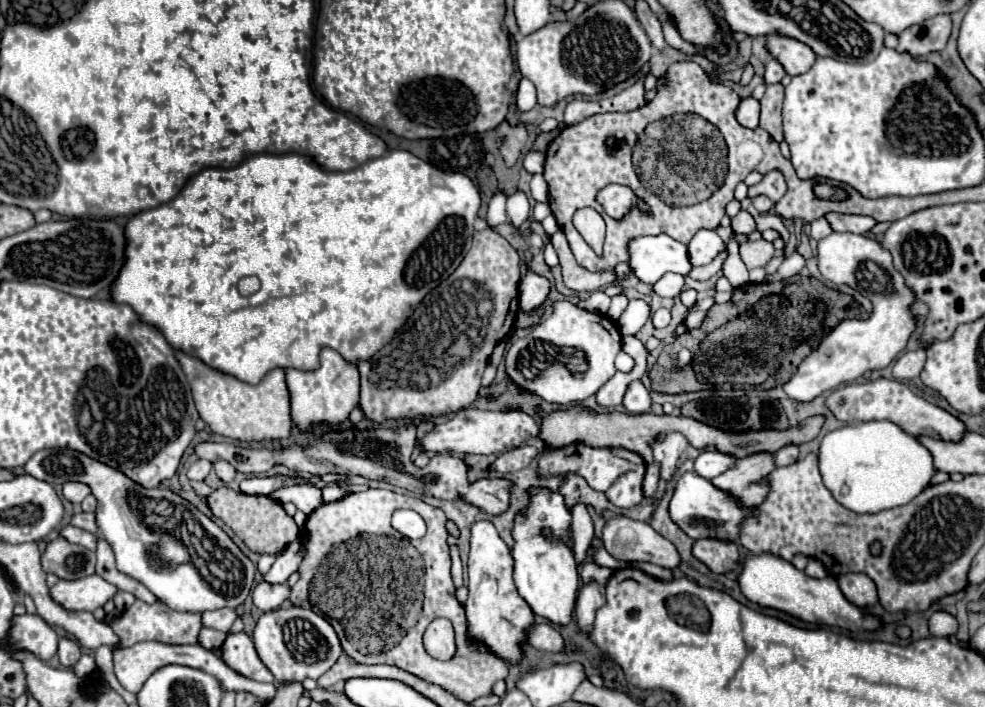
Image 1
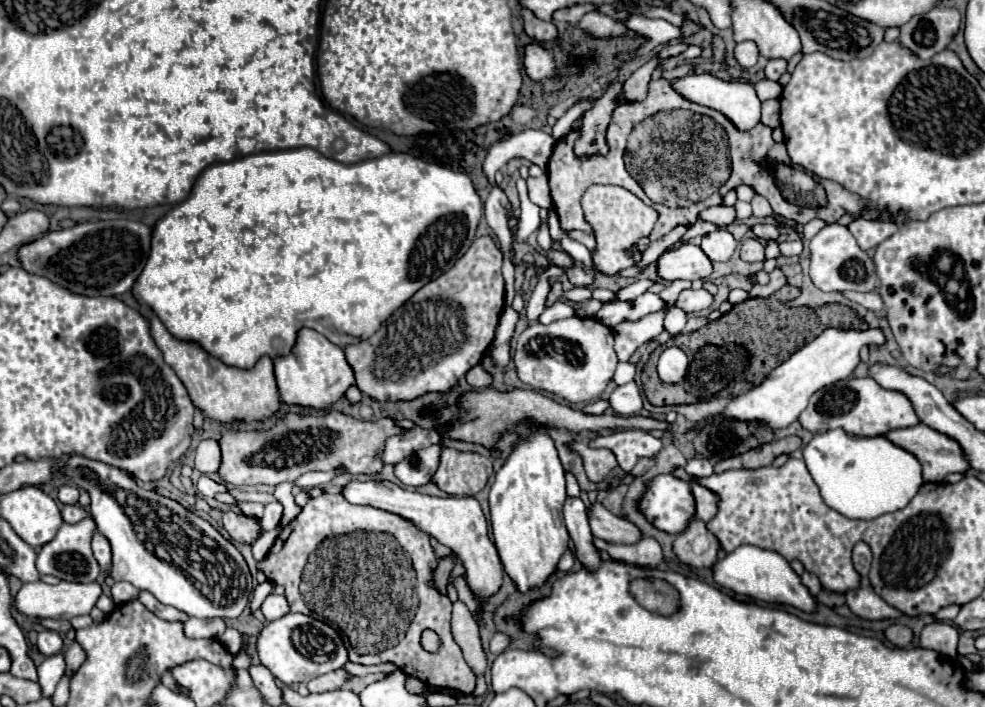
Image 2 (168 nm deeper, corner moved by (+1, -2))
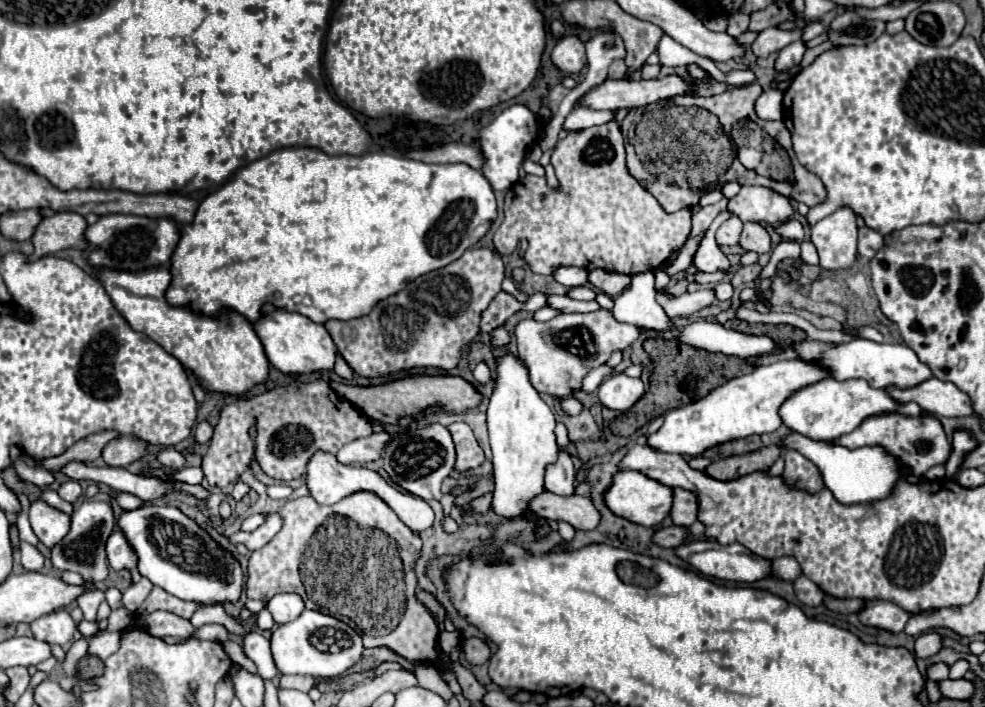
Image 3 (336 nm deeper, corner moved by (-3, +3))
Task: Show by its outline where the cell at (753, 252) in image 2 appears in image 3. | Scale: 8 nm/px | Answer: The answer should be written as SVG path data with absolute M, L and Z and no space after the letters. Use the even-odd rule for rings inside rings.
M746 222L744 230L742 230L742 236L740 236L740 246L744 250L764 254L764 252L770 252L770 236L768 236L768 232L764 230L762 224Z

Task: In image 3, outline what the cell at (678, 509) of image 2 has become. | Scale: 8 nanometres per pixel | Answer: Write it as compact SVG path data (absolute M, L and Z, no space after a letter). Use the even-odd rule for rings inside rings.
M620 470L612 476L610 488L604 492L604 504L610 508L610 512L614 512L620 518L626 518L634 524L654 528L670 514L672 490L664 484L658 484L656 480L650 480L648 476L642 476L640 472Z

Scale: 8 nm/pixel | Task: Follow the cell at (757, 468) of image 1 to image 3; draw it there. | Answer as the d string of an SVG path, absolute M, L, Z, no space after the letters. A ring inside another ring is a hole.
M672 488L672 492L674 492L674 500L672 500L672 508L670 508L672 522L676 526L686 526L686 528L692 526L698 516L696 496L682 488Z

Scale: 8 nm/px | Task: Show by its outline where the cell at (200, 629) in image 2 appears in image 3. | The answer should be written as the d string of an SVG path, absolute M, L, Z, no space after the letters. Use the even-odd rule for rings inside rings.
M152 612L146 618L146 632L150 632L152 636L180 636L180 638L188 638L194 632L194 626L190 624L190 620L180 618L172 612Z

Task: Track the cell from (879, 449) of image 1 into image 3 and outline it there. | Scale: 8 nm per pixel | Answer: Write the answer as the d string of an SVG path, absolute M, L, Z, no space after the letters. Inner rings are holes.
M790 432L784 438L782 446L798 450L806 458L810 458L820 468L826 488L832 490L836 500L842 502L842 504L860 504L860 502L882 500L882 498L892 494L894 484L902 476L908 478L908 482L918 482L918 478L912 476L908 470L900 470L898 464L896 464L896 458L892 454L888 454L884 448L880 448L880 446L866 446L866 448L848 450L844 446L834 446L832 442L810 440L810 438L806 438L802 434L796 434L796 432Z

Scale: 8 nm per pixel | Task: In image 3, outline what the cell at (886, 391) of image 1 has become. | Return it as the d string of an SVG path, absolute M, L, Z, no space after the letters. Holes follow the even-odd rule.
M822 378L818 380L818 384L810 384L794 392L794 396L790 396L790 400L786 400L786 404L782 404L778 412L782 416L782 424L788 426L792 432L810 436L812 440L836 440L838 436L858 428L860 422L868 416L886 412L904 412L906 416L920 416L922 408L916 402L896 404L884 390L870 388L866 380L838 382L834 378Z

